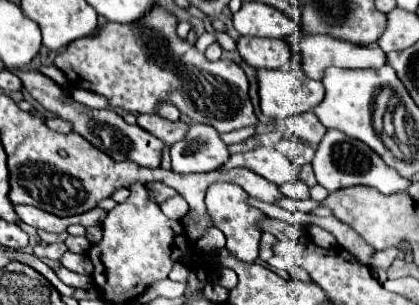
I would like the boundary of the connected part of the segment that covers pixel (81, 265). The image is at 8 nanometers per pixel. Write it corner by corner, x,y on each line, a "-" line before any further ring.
65,252
61,258
61,264
65,268
69,268
71,272
79,272
79,274
91,274
93,272
93,264
85,254
75,254
75,252

